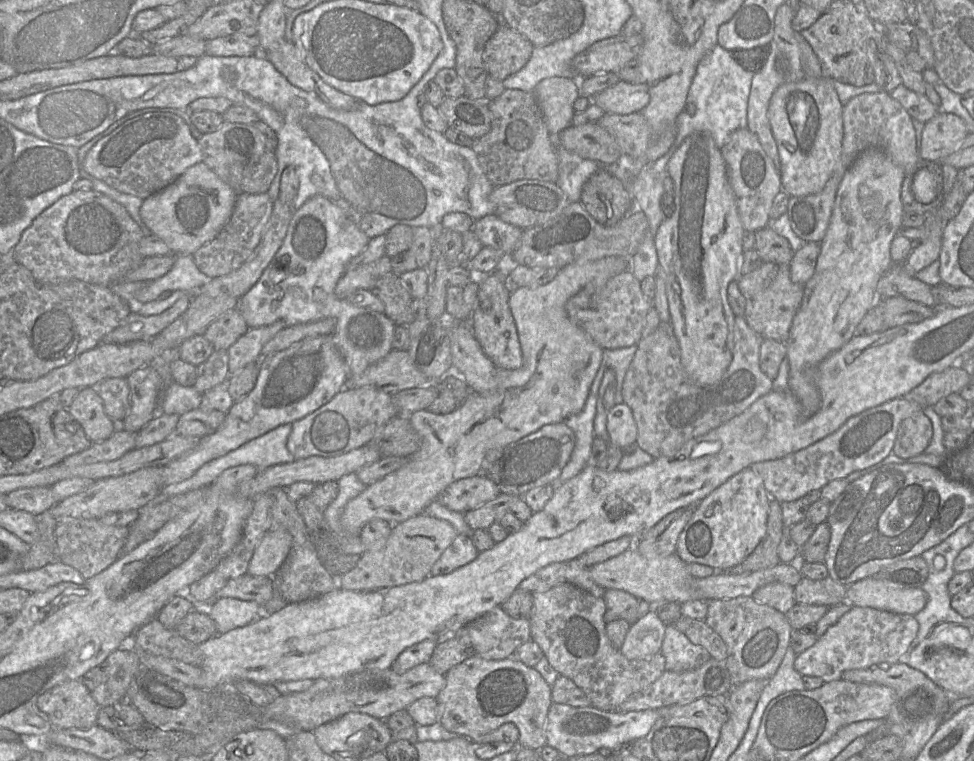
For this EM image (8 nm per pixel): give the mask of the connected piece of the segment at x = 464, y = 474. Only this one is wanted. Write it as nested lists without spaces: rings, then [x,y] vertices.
[[[606,257],[585,263],[569,264],[560,268],[553,280],[544,285],[514,289],[509,296],[509,308],[522,350],[522,366],[514,370],[496,368],[495,390],[486,394],[471,392],[464,403],[449,414],[435,414],[428,409],[409,414],[407,418],[421,439],[420,448],[408,457],[403,466],[366,486],[363,492],[347,503],[341,516],[343,530],[350,535],[360,535],[362,527],[372,519],[382,519],[395,525],[422,514],[451,483],[479,475],[489,450],[503,449],[544,425],[563,422],[581,412],[591,384],[602,364],[604,349],[569,318],[566,303],[583,288],[603,287],[611,277],[628,268],[628,259],[630,257]]]

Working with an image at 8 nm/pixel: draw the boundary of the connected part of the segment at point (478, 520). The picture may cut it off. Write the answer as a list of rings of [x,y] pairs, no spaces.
[[[499,494],[496,498],[465,513],[465,521],[469,528],[474,531],[488,529],[489,526],[509,511],[510,506],[519,496]]]

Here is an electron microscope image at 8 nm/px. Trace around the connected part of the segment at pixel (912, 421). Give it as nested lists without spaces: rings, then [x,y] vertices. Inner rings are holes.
[[[923,411],[904,419],[897,432],[892,452],[900,458],[924,453],[933,437],[933,425]]]

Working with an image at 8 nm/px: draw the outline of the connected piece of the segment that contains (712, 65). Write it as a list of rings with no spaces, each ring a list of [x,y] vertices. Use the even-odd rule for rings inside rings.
[[[717,44],[697,66],[696,74],[688,91],[686,106],[676,121],[676,139],[671,149],[654,163],[652,172],[665,177],[668,162],[677,147],[689,135],[707,132],[721,149],[733,132],[747,128],[747,108],[754,73],[745,69],[736,57],[738,52],[730,52]]]

